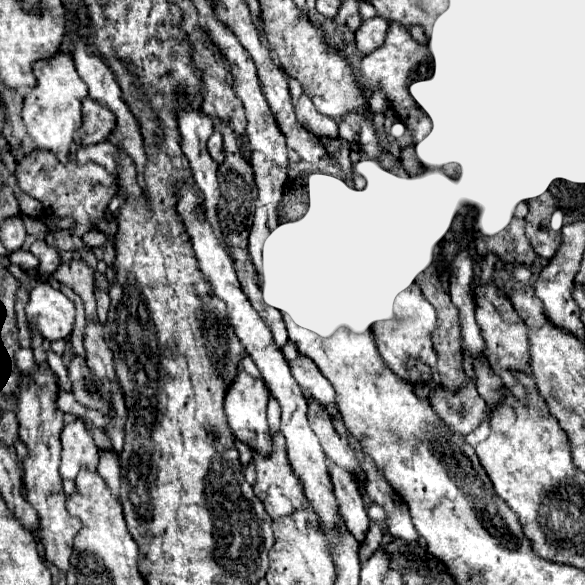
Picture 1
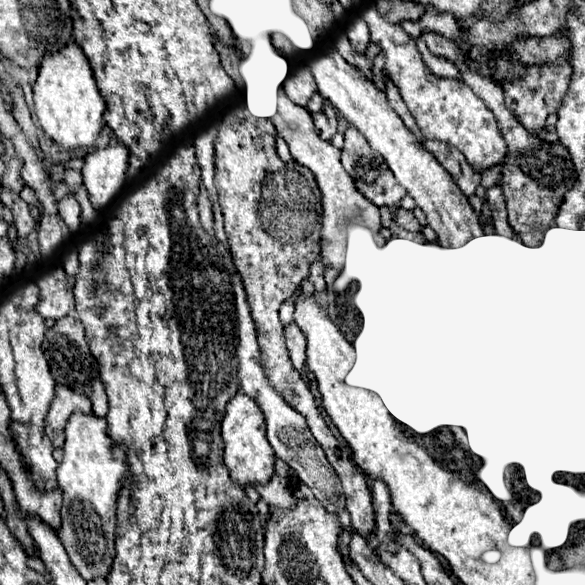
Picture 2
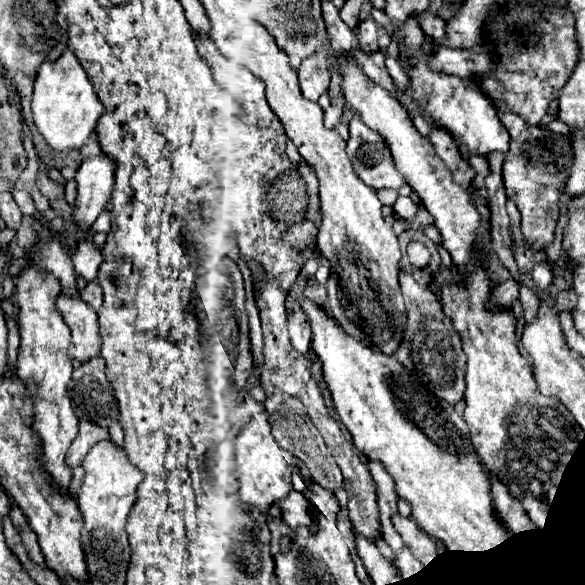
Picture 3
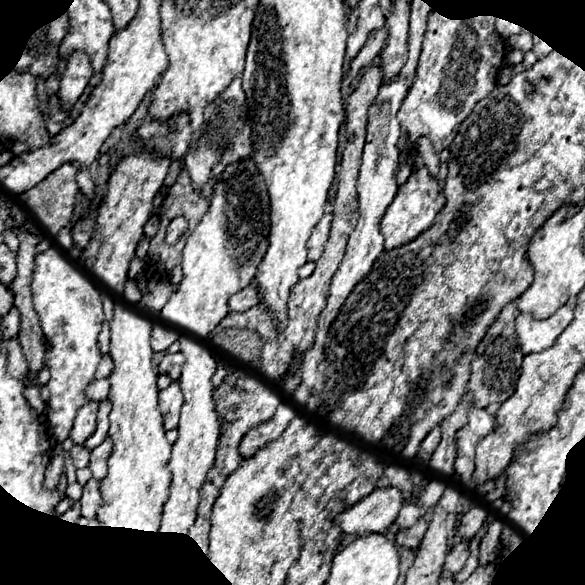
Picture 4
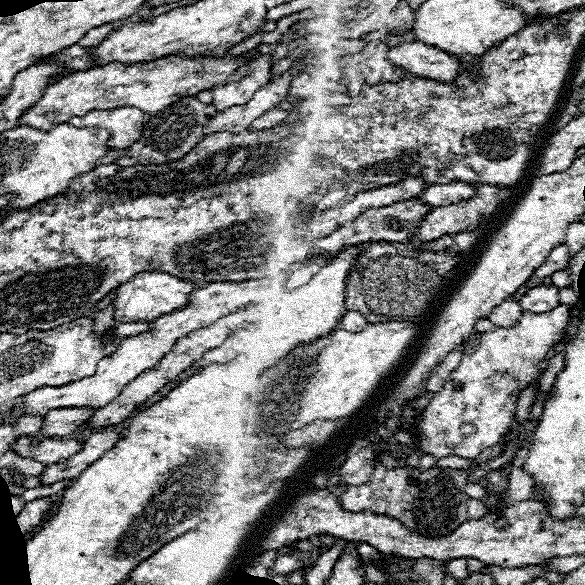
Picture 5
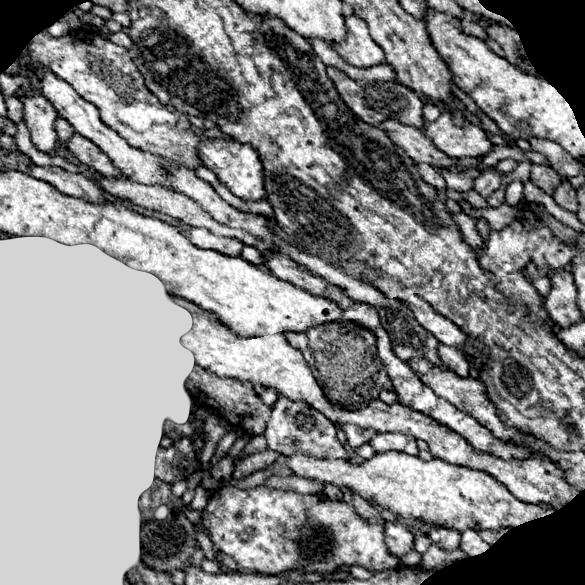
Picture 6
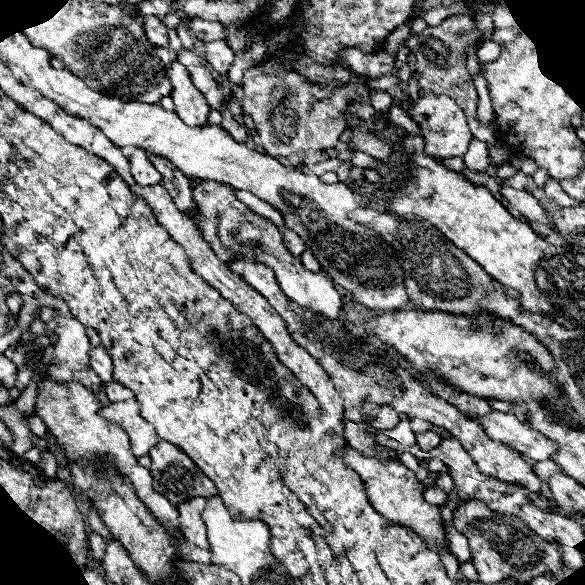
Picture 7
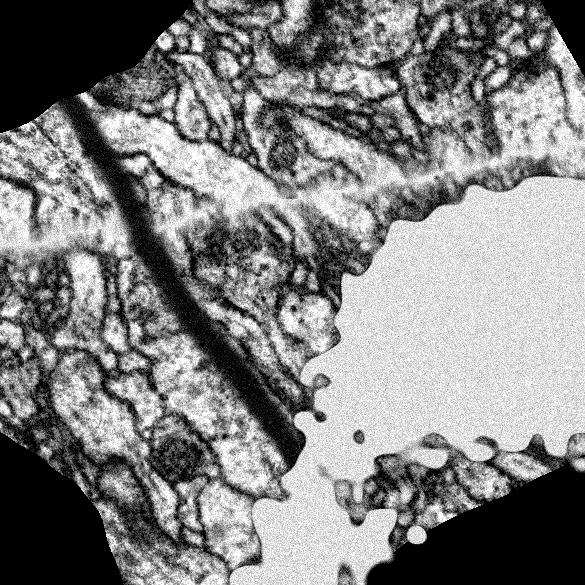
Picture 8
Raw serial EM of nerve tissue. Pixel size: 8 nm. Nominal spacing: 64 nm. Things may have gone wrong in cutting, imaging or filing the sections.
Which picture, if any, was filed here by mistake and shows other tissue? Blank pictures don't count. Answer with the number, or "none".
none

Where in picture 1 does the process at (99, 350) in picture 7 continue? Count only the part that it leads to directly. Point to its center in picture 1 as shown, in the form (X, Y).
(50, 259)

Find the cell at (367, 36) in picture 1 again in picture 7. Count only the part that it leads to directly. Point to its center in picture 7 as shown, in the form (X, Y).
(219, 54)

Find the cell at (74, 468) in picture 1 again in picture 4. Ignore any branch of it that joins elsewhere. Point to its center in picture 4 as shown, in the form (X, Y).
(534, 335)

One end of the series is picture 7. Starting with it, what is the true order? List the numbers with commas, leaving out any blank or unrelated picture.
7, 8, 3, 2, 4, 5, 6, 1

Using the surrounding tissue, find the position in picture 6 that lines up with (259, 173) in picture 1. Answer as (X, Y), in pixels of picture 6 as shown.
(405, 365)

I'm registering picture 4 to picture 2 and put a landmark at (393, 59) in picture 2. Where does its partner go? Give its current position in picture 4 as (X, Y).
(77, 375)

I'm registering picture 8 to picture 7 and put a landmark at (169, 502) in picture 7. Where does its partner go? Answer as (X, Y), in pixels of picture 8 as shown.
(165, 477)

